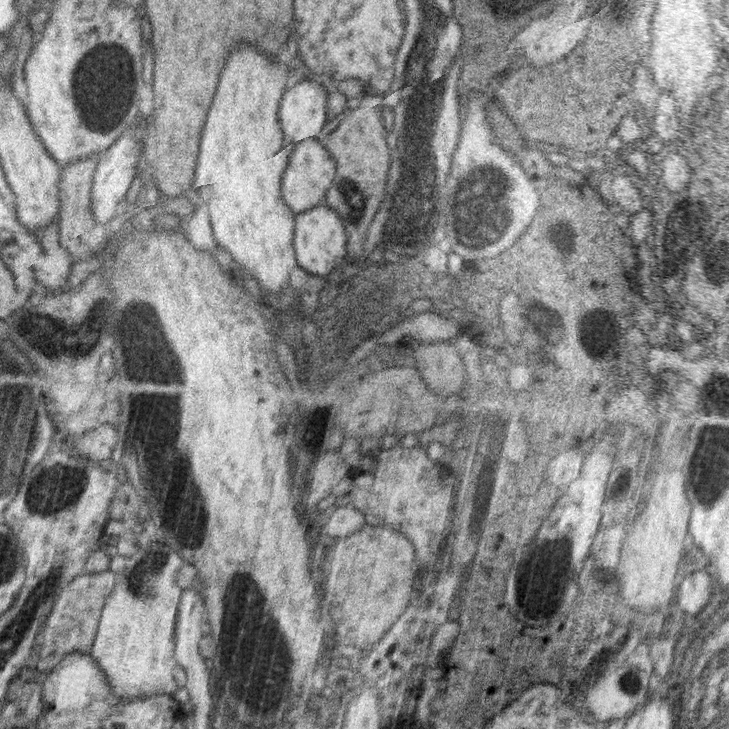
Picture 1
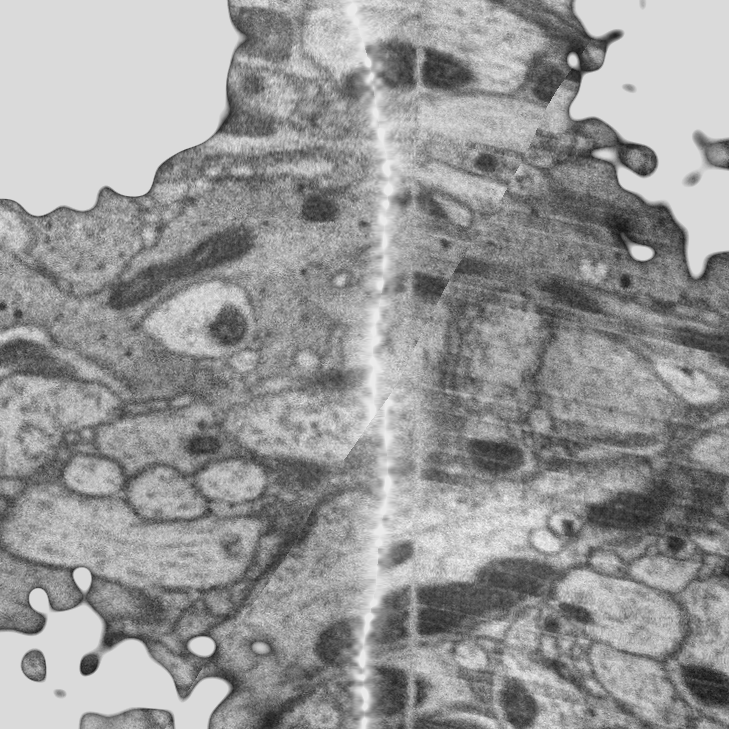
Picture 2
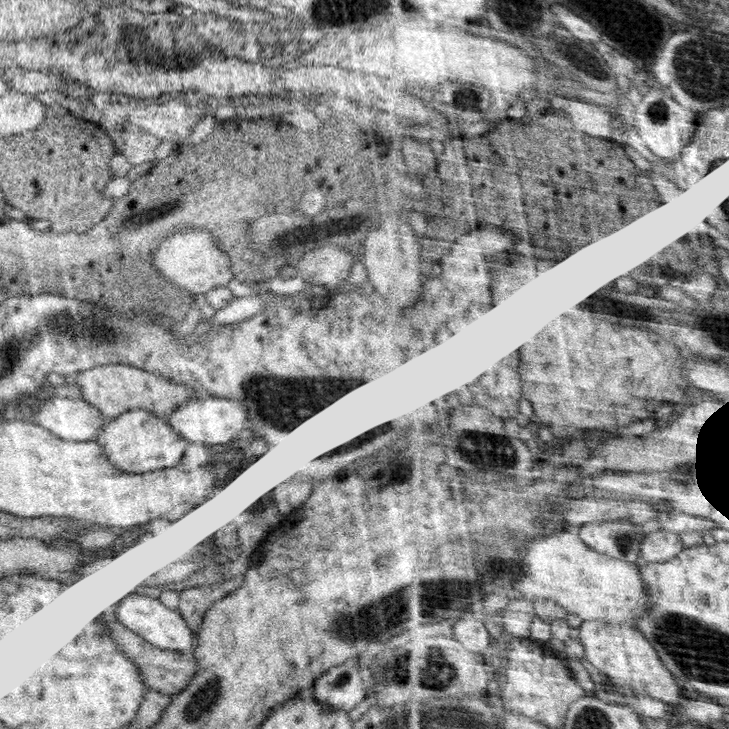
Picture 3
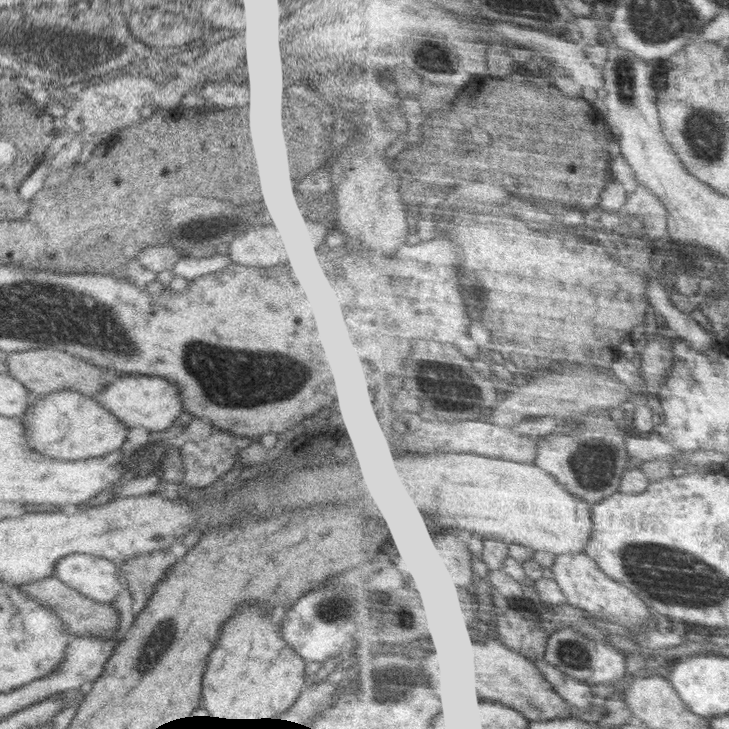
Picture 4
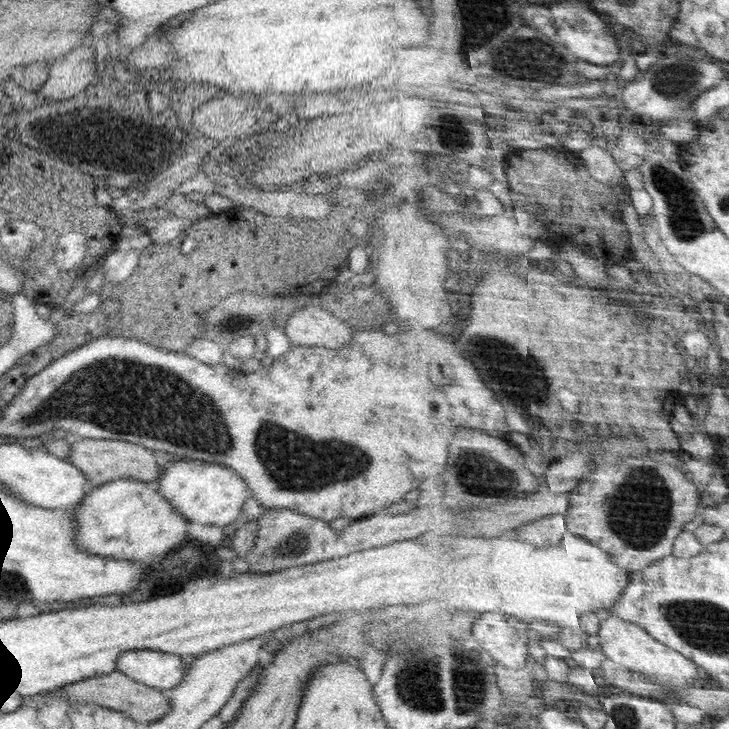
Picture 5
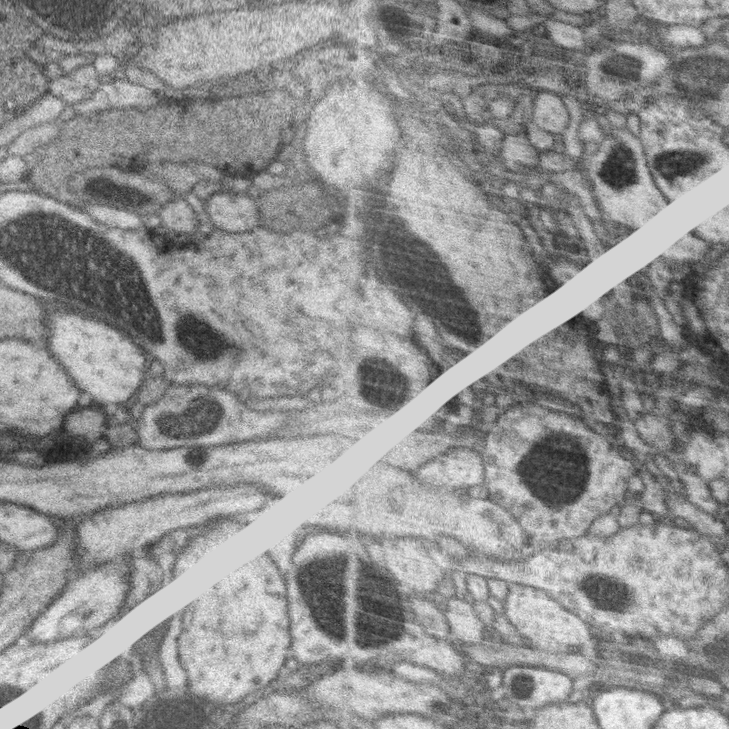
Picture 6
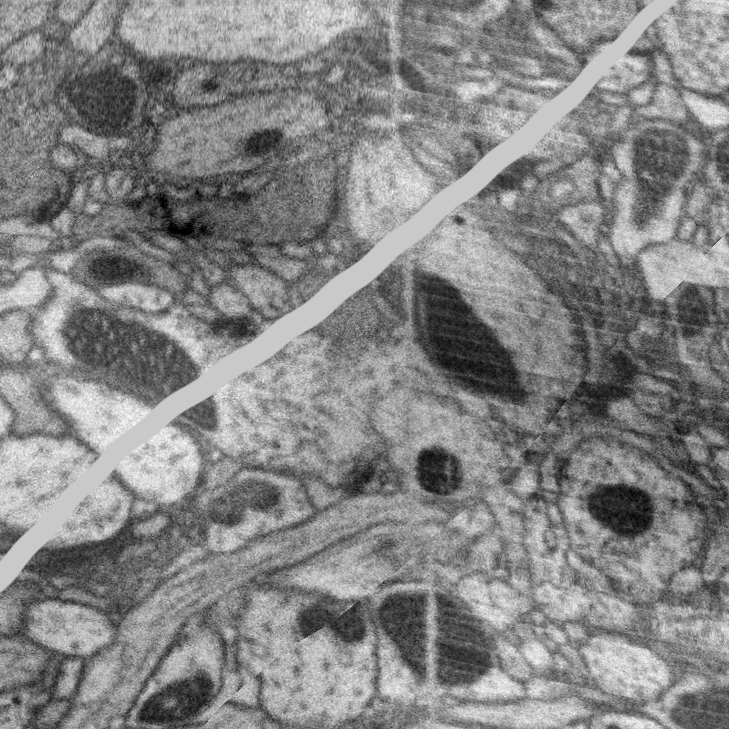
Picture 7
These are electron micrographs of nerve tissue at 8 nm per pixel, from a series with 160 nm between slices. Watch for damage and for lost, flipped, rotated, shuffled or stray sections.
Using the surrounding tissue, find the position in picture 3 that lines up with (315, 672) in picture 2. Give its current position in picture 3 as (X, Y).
(319, 654)

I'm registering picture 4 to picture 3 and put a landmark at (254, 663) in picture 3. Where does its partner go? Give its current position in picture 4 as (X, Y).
(204, 614)

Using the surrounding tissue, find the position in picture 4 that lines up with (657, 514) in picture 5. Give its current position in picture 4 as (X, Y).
(607, 452)

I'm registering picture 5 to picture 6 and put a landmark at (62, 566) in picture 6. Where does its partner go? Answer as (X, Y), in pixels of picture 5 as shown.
(178, 702)

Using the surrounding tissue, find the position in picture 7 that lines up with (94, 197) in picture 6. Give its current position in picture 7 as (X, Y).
(136, 280)

